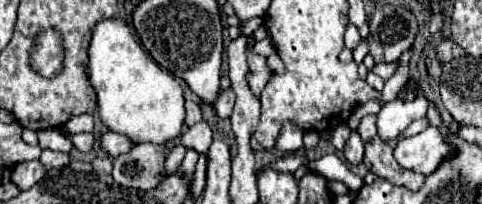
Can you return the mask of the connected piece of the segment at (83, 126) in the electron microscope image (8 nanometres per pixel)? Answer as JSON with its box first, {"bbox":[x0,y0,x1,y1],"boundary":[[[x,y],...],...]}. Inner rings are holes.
{"bbox":[64,115,92,135],"boundary":[[[78,115],[78,117],[72,117],[68,119],[68,123],[64,125],[64,129],[72,135],[76,133],[90,133],[92,131],[92,117],[90,115]]]}

